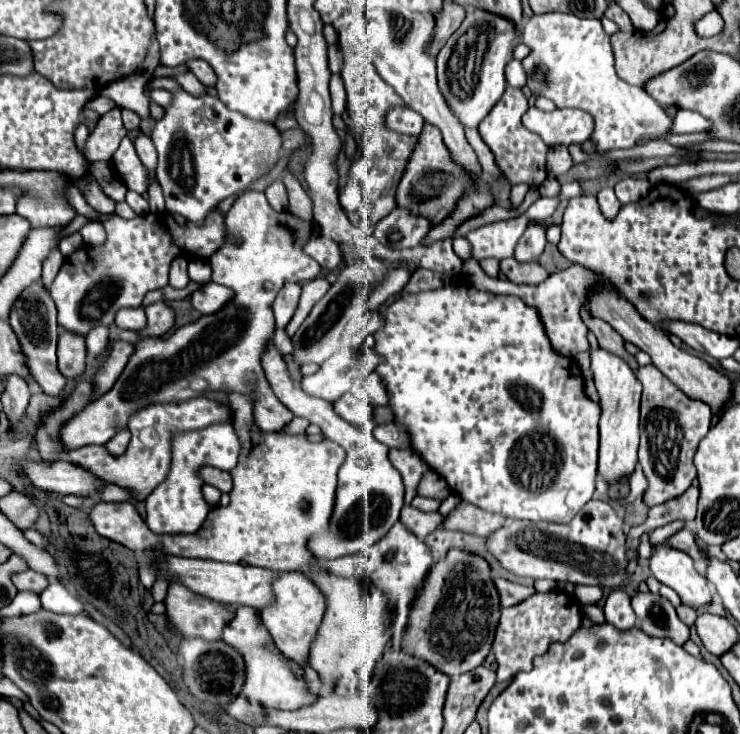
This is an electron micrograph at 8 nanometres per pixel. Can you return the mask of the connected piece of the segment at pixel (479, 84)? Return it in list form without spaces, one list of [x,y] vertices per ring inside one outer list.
[[[469,9],[461,27],[447,39],[447,43],[439,51],[439,89],[465,127],[477,127],[505,93],[505,67],[513,61],[517,37],[519,31],[511,19],[497,13],[487,13],[485,9]]]

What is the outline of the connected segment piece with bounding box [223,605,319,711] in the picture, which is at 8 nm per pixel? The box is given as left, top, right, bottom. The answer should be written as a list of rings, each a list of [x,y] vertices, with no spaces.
[[[237,607],[235,619],[223,629],[223,641],[231,645],[245,661],[245,685],[243,695],[247,699],[253,699],[261,705],[283,709],[283,711],[297,711],[301,707],[313,705],[319,697],[313,697],[313,693],[307,689],[305,677],[297,677],[289,669],[289,659],[275,649],[275,641],[271,641],[271,635],[263,627],[263,621],[259,621],[259,611],[251,607]]]

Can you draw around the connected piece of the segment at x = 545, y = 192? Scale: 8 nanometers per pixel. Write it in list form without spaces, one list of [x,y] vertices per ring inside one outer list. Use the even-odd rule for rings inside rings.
[[[548,177],[538,189],[541,197],[556,197],[560,194],[560,184],[552,177]]]

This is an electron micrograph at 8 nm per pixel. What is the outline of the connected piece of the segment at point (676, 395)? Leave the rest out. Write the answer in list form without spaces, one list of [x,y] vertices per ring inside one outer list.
[[[655,365],[639,367],[637,377],[643,385],[639,463],[649,483],[643,499],[649,507],[653,507],[681,495],[697,477],[693,455],[697,443],[707,435],[711,427],[713,413],[707,403],[695,401],[677,389]]]

